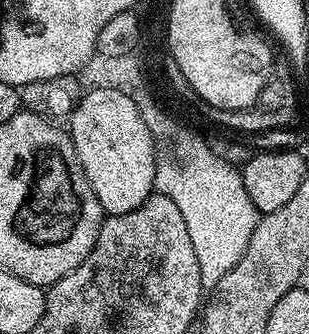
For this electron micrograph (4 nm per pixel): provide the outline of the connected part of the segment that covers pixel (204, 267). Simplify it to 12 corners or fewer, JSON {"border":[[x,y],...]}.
{"border":[[185,133],[157,151],[156,192],[191,231],[202,286],[243,259],[251,195]]}

